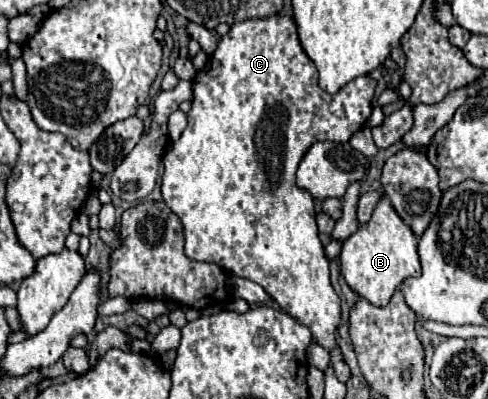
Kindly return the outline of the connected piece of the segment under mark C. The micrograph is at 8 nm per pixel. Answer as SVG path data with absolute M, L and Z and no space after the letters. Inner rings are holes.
M270 16L270 18L256 18L256 20L246 20L246 22L238 22L230 28L230 32L226 36L222 36L218 50L208 58L206 66L202 70L196 72L194 76L194 100L192 100L192 110L188 112L188 126L182 132L182 136L172 144L170 154L166 154L162 158L164 162L164 176L162 176L162 196L166 206L180 218L182 228L184 228L184 252L188 258L192 260L202 260L202 262L212 262L218 264L222 270L232 272L240 278L248 278L256 284L260 284L274 302L278 302L278 306L290 314L298 324L310 328L312 332L312 340L316 344L320 344L322 348L326 348L330 352L330 362L334 368L334 374L340 382L348 382L350 378L350 368L344 362L342 350L336 344L336 330L340 326L340 298L334 292L332 284L330 284L330 262L324 254L324 246L320 244L318 238L318 226L316 226L316 212L314 212L314 200L310 194L306 194L306 190L296 186L296 168L302 160L302 156L306 154L306 150L320 140L332 140L332 142L348 142L350 136L360 130L366 120L372 114L372 96L374 96L374 88L376 82L370 76L360 76L352 82L348 82L344 88L340 88L336 94L328 94L326 90L322 90L318 86L318 74L316 74L316 66L314 62L304 54L300 42L298 42L298 34L296 34L296 24L290 16ZM268 164L276 164L276 168L280 166L280 170L270 170L268 174Z

